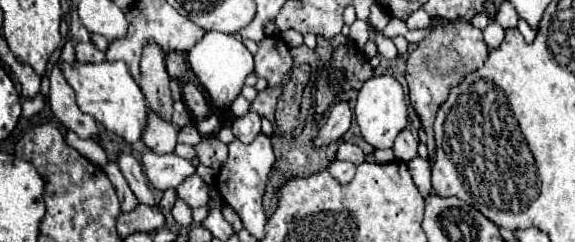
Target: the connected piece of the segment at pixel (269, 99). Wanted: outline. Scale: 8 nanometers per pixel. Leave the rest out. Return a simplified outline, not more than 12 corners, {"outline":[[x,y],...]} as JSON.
{"outline":[[264,89],[250,103],[250,111],[274,125],[278,91]]}

